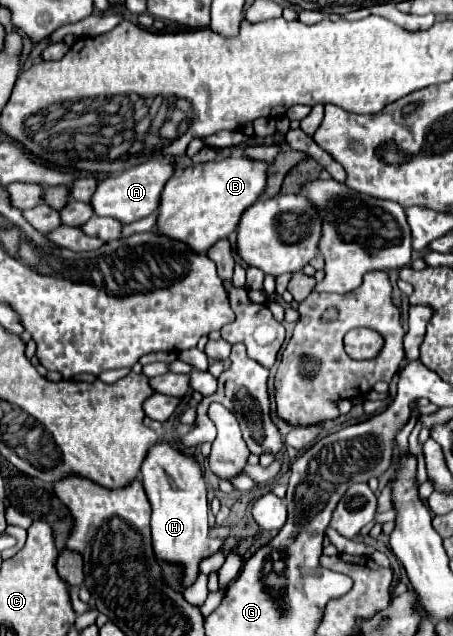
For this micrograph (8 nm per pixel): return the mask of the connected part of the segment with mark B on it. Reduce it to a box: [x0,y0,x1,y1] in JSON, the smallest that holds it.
[155,156,269,252]

